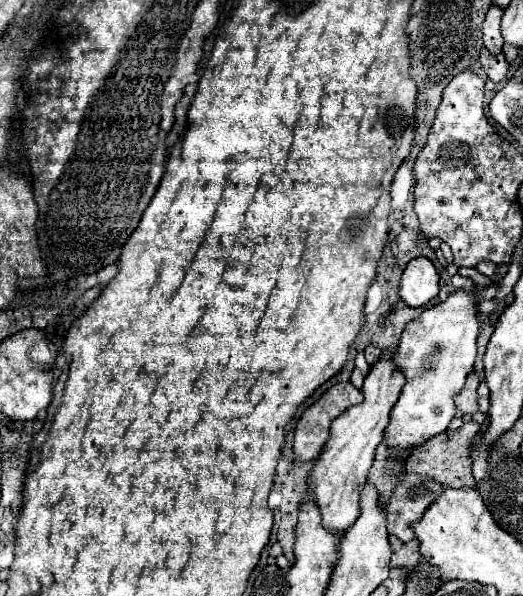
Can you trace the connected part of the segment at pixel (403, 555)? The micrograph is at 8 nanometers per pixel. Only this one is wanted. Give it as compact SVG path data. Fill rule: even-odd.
M390 536L390 546L392 546L392 560L390 566L402 566L408 572L412 572L416 568L416 564L420 562L420 542L418 540L410 540L410 542L398 542L398 538Z

